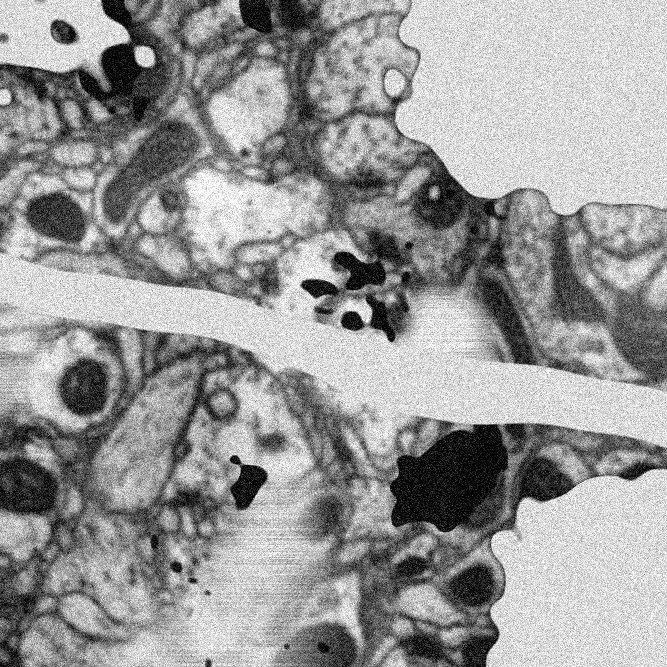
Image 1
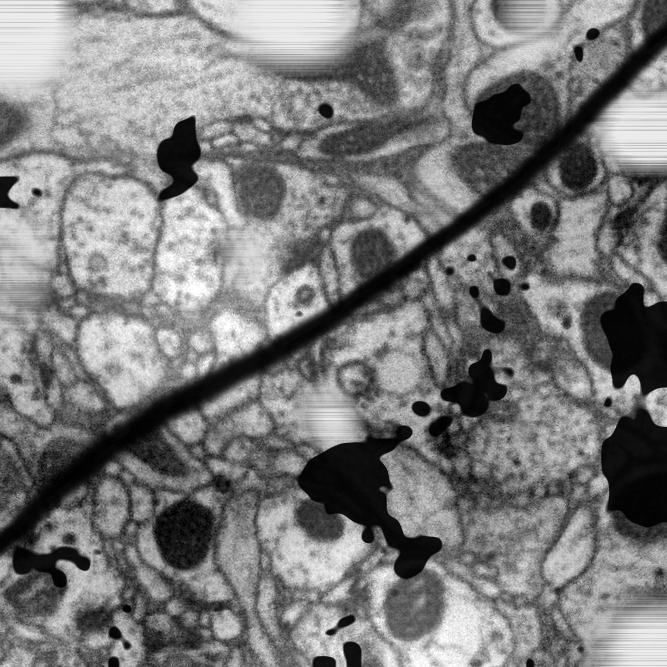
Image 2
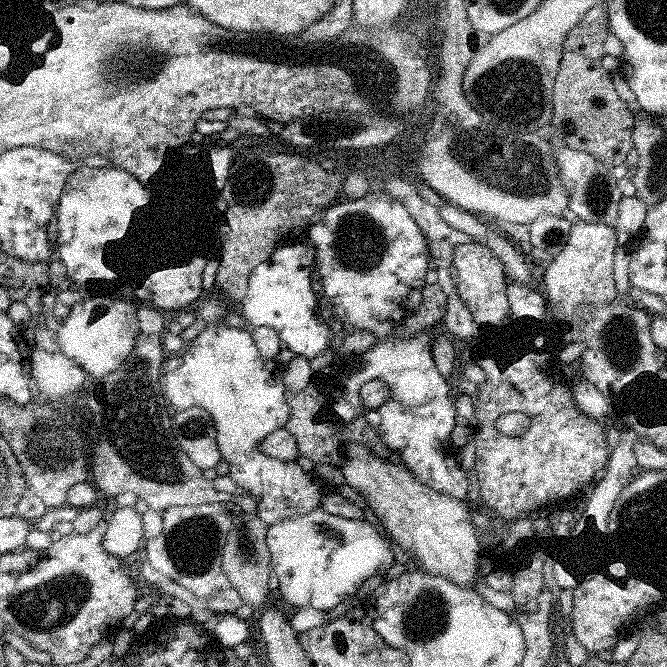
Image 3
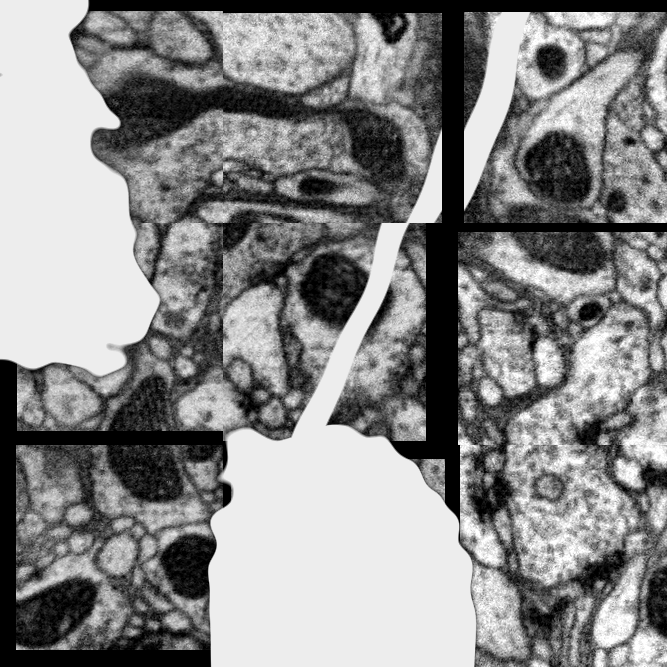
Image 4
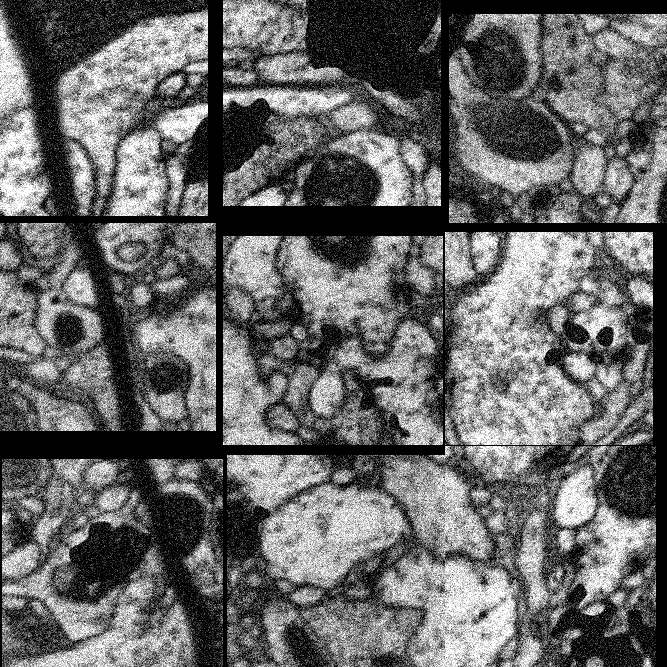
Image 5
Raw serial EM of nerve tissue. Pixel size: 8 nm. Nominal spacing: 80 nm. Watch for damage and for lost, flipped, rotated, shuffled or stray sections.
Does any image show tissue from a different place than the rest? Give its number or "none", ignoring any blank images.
none

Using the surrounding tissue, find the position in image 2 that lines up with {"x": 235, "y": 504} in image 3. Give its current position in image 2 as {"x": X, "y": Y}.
{"x": 223, "y": 488}

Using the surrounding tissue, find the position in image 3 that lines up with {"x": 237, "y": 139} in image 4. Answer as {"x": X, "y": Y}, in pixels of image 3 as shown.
{"x": 235, "y": 84}

